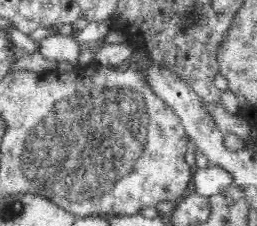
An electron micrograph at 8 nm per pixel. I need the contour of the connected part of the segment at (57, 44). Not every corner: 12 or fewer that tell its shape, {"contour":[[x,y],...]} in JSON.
{"contour":[[72,35],[45,36],[36,50],[79,67],[86,55]]}

